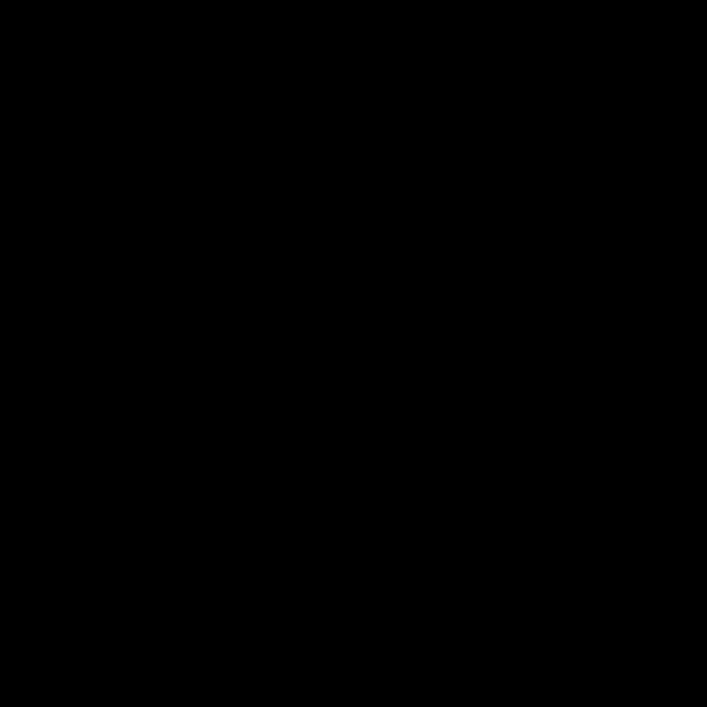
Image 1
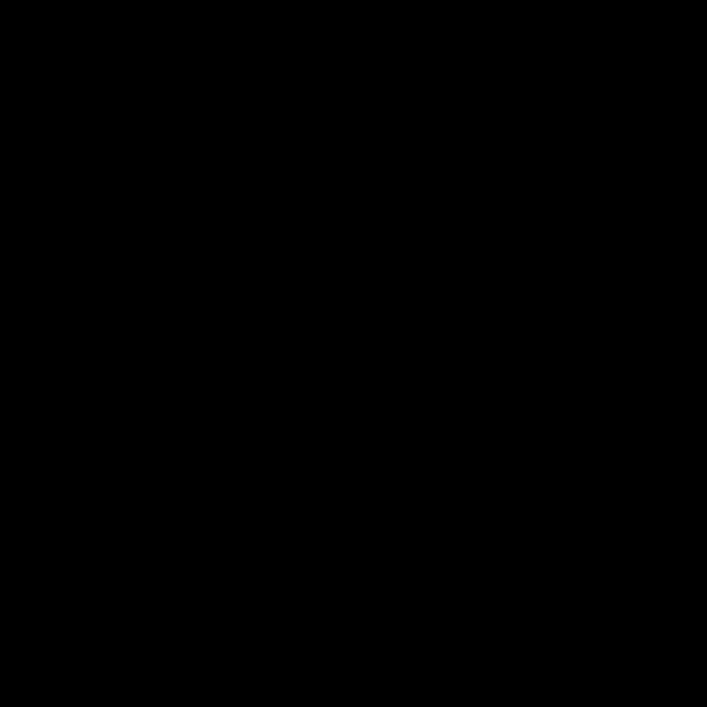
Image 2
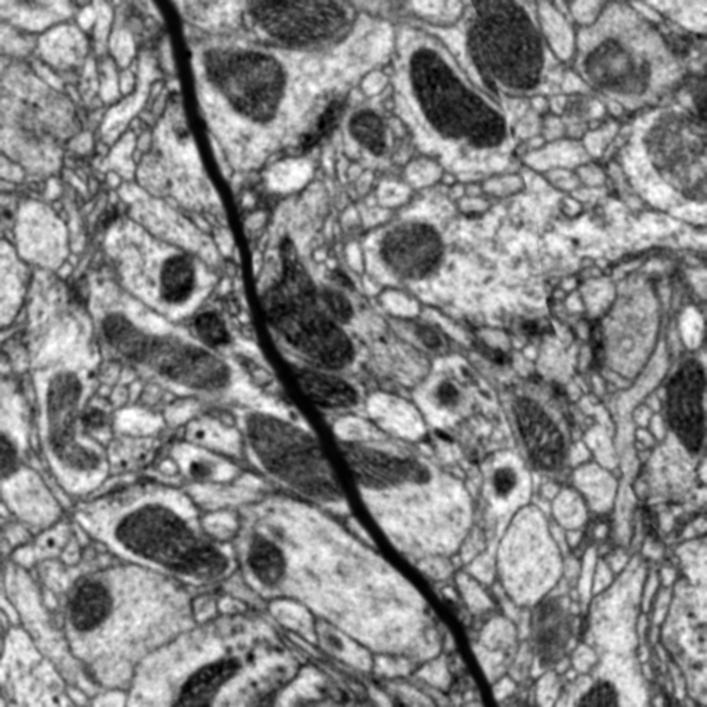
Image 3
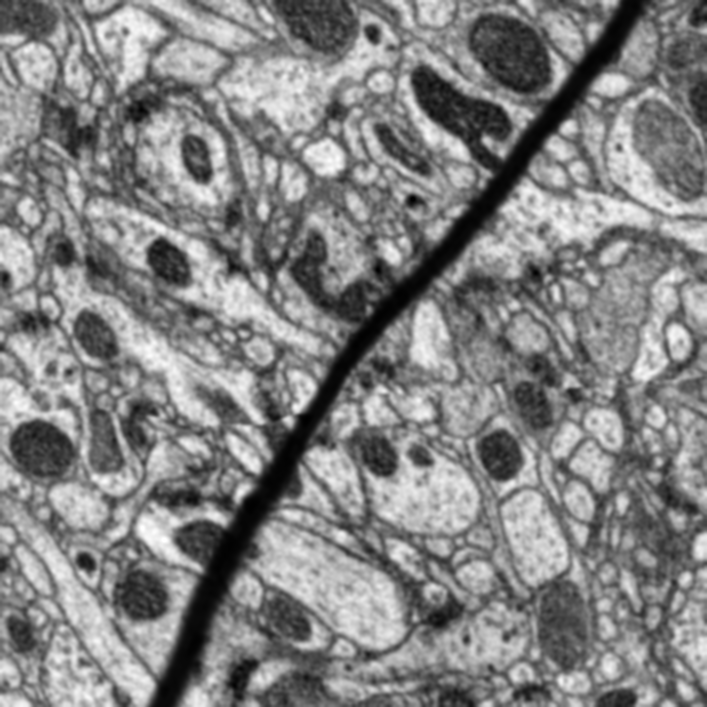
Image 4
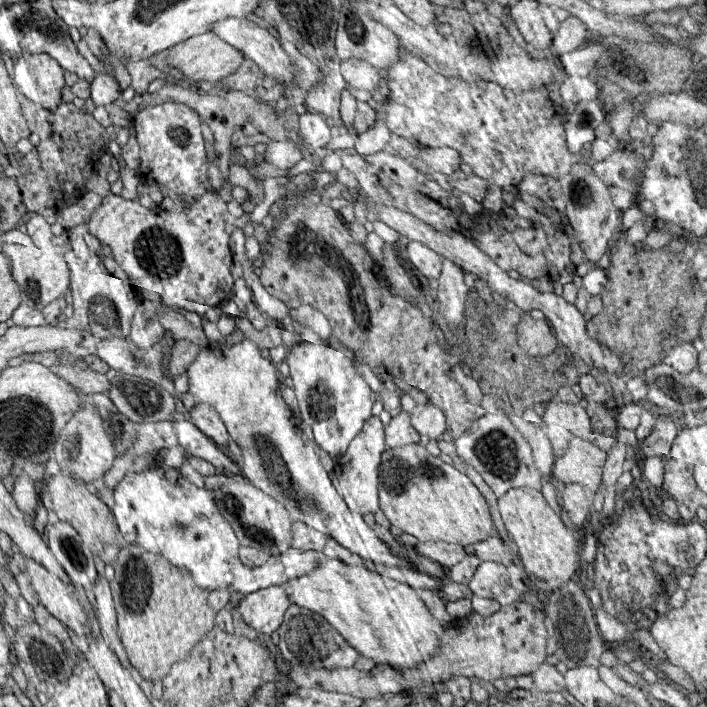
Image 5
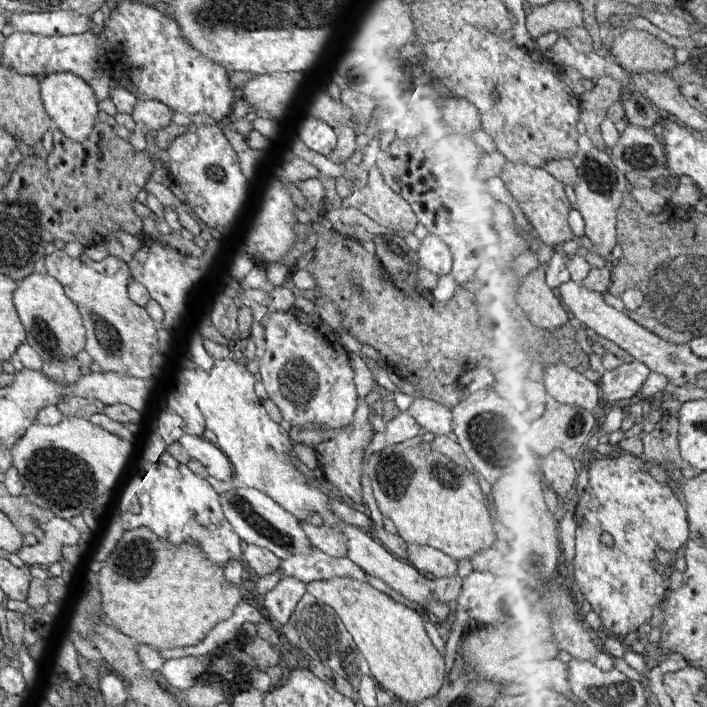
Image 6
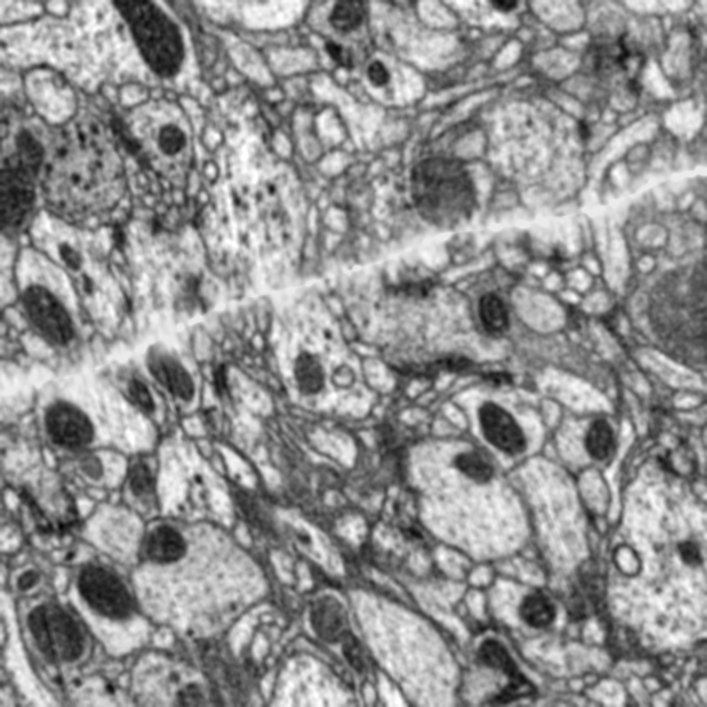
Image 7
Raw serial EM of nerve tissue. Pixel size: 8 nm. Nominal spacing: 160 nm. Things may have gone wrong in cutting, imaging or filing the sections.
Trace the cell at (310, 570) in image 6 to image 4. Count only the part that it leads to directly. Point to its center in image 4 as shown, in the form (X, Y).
(210, 539)

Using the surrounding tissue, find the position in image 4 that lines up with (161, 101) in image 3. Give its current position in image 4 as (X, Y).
(133, 107)

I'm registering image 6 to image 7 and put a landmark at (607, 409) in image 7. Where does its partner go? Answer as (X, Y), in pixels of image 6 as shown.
(584, 389)

